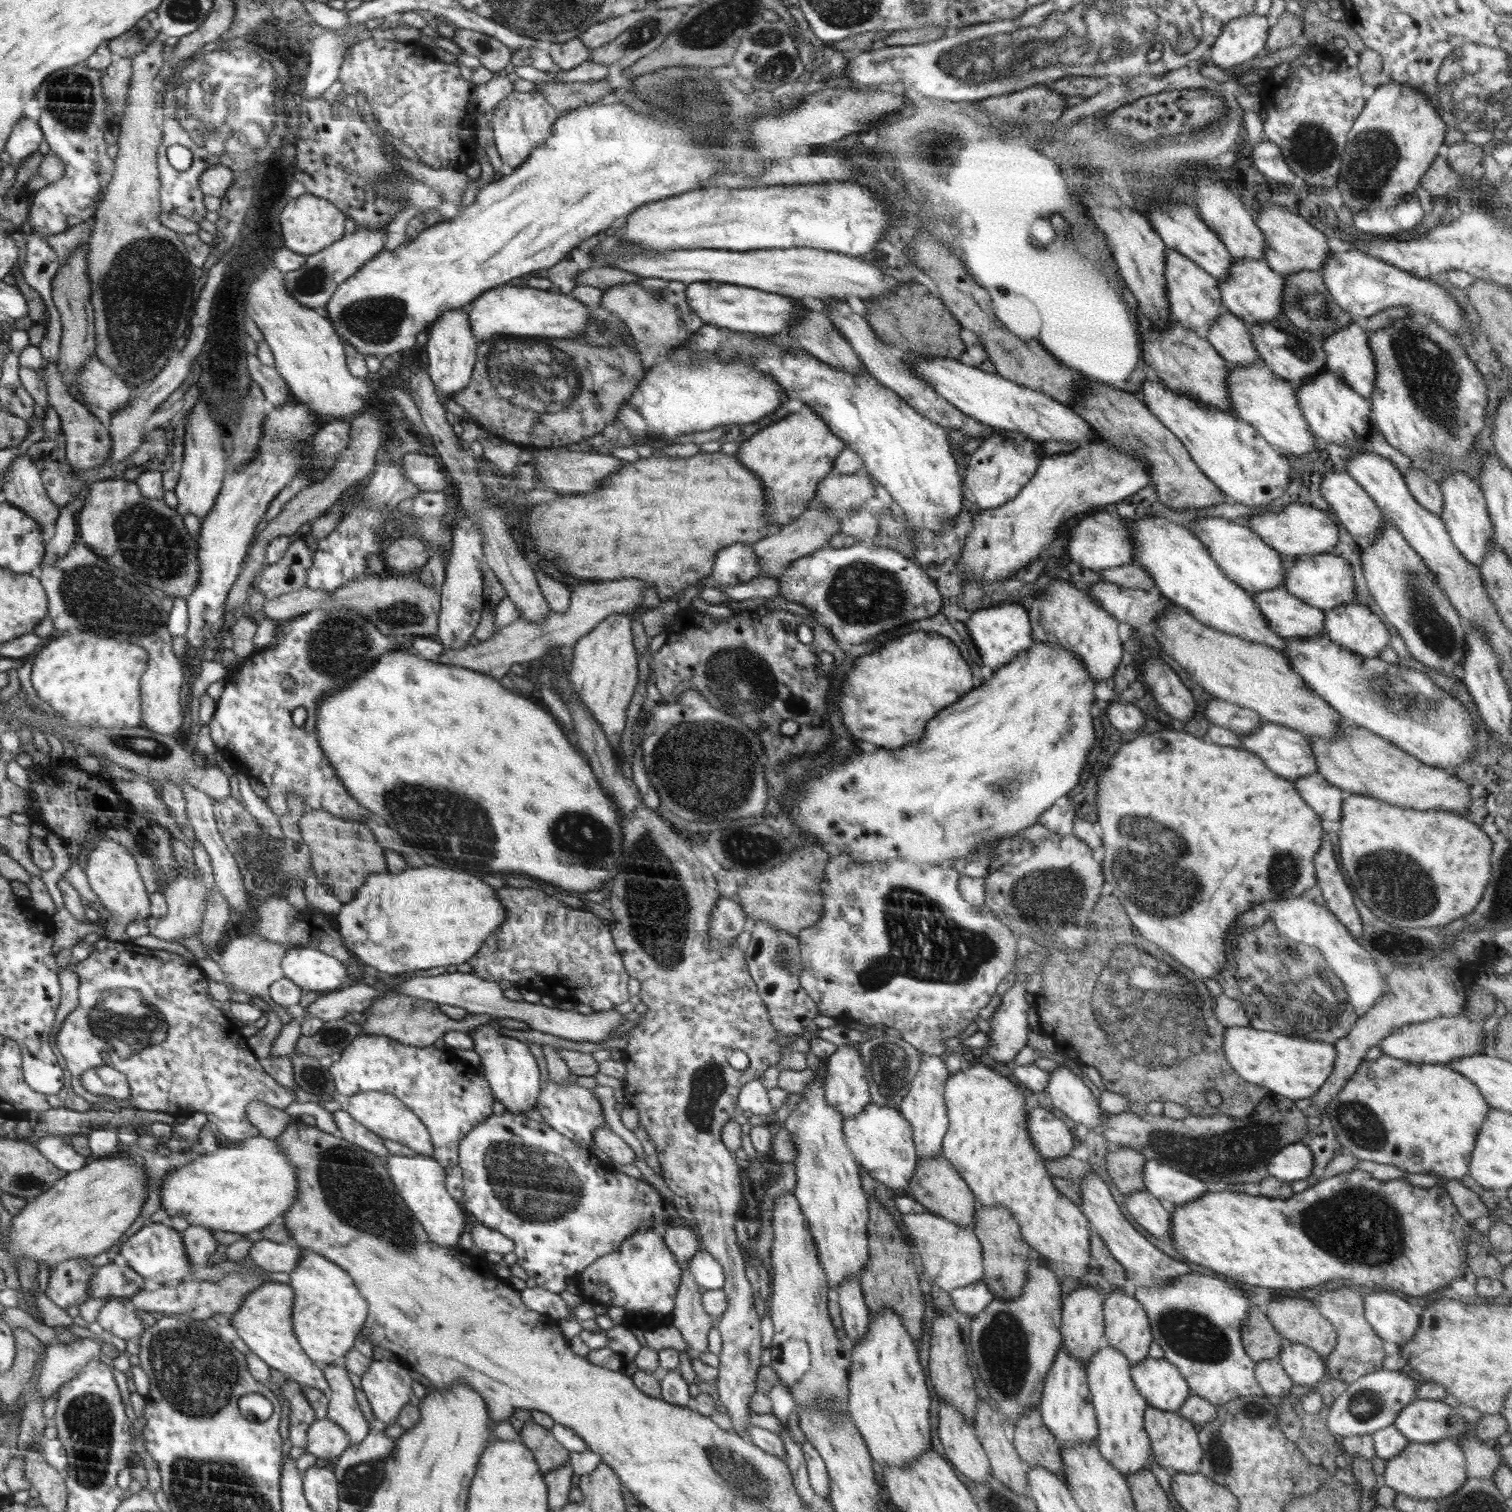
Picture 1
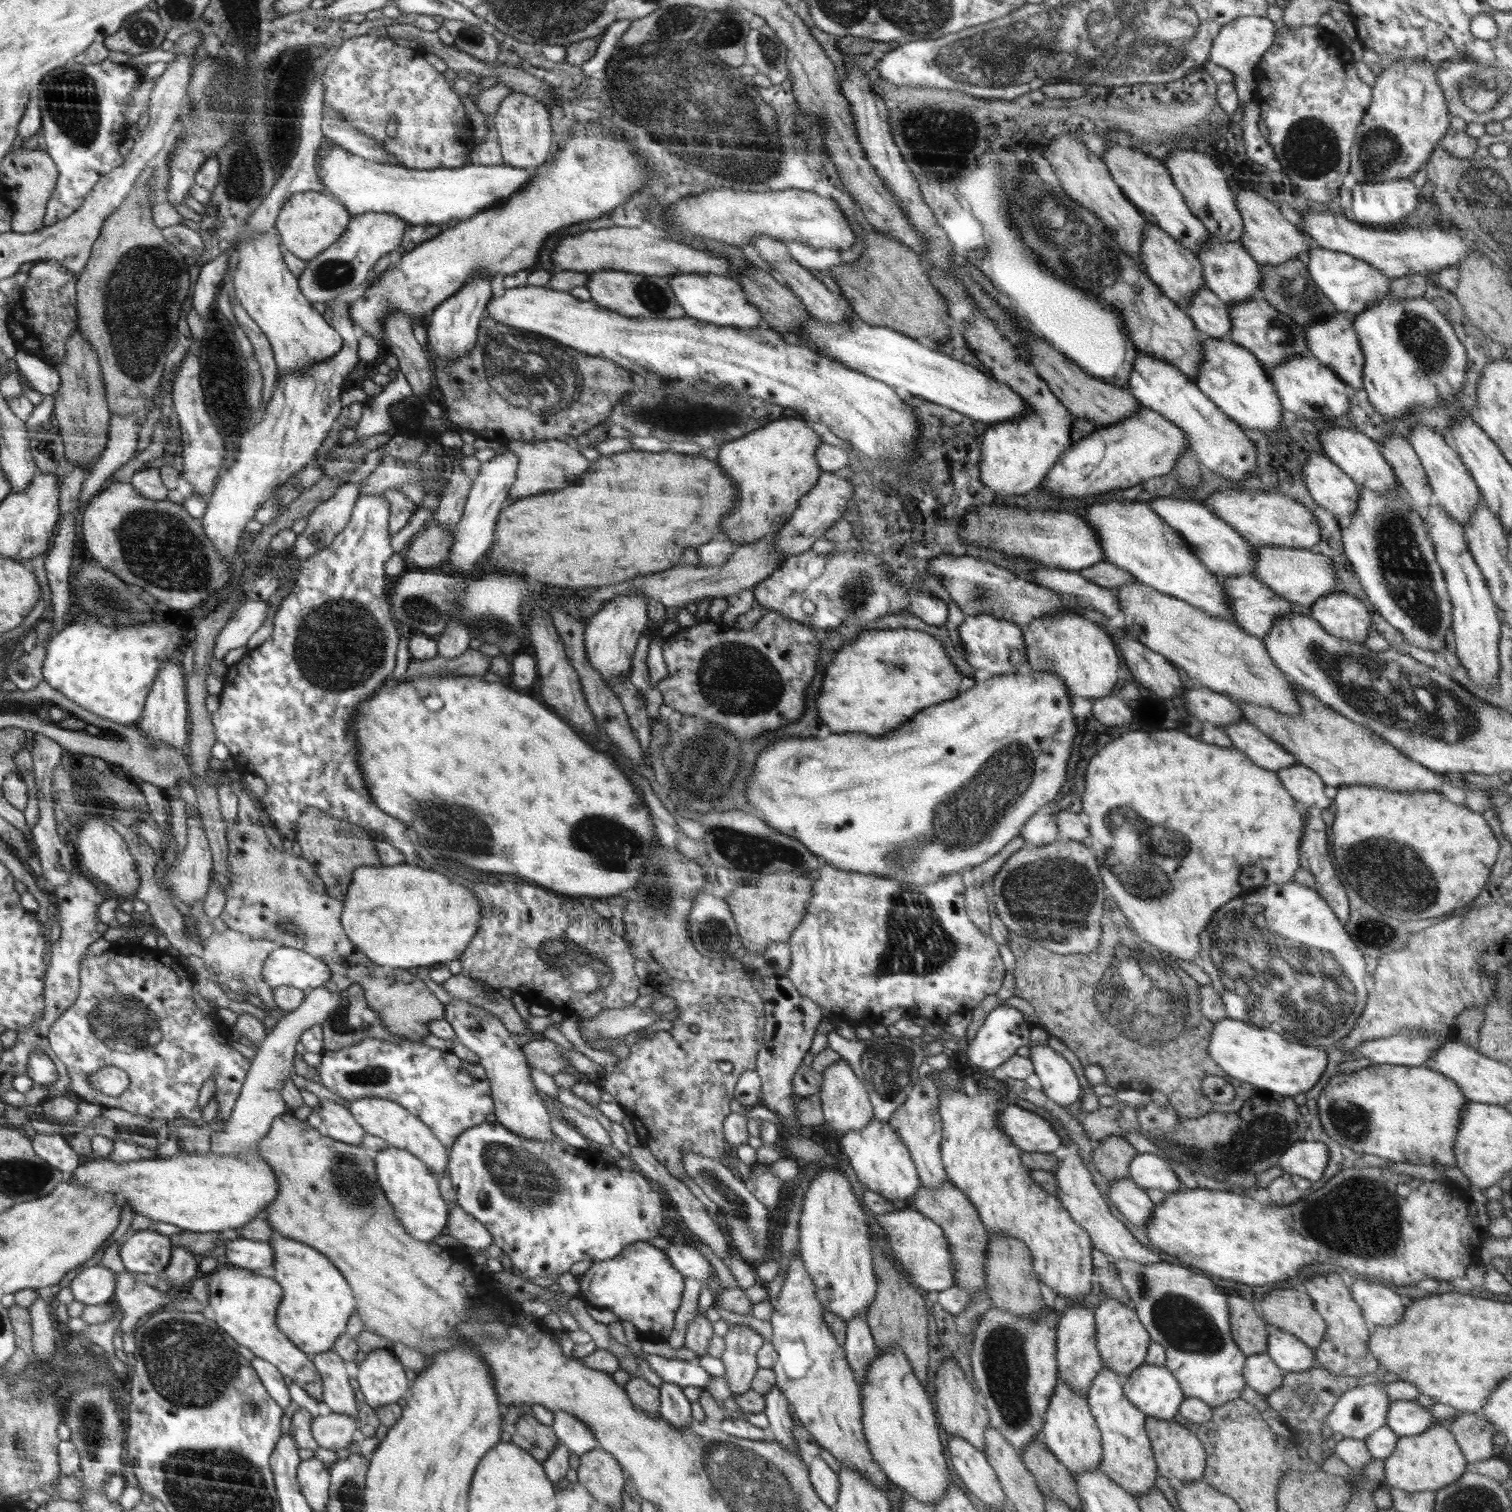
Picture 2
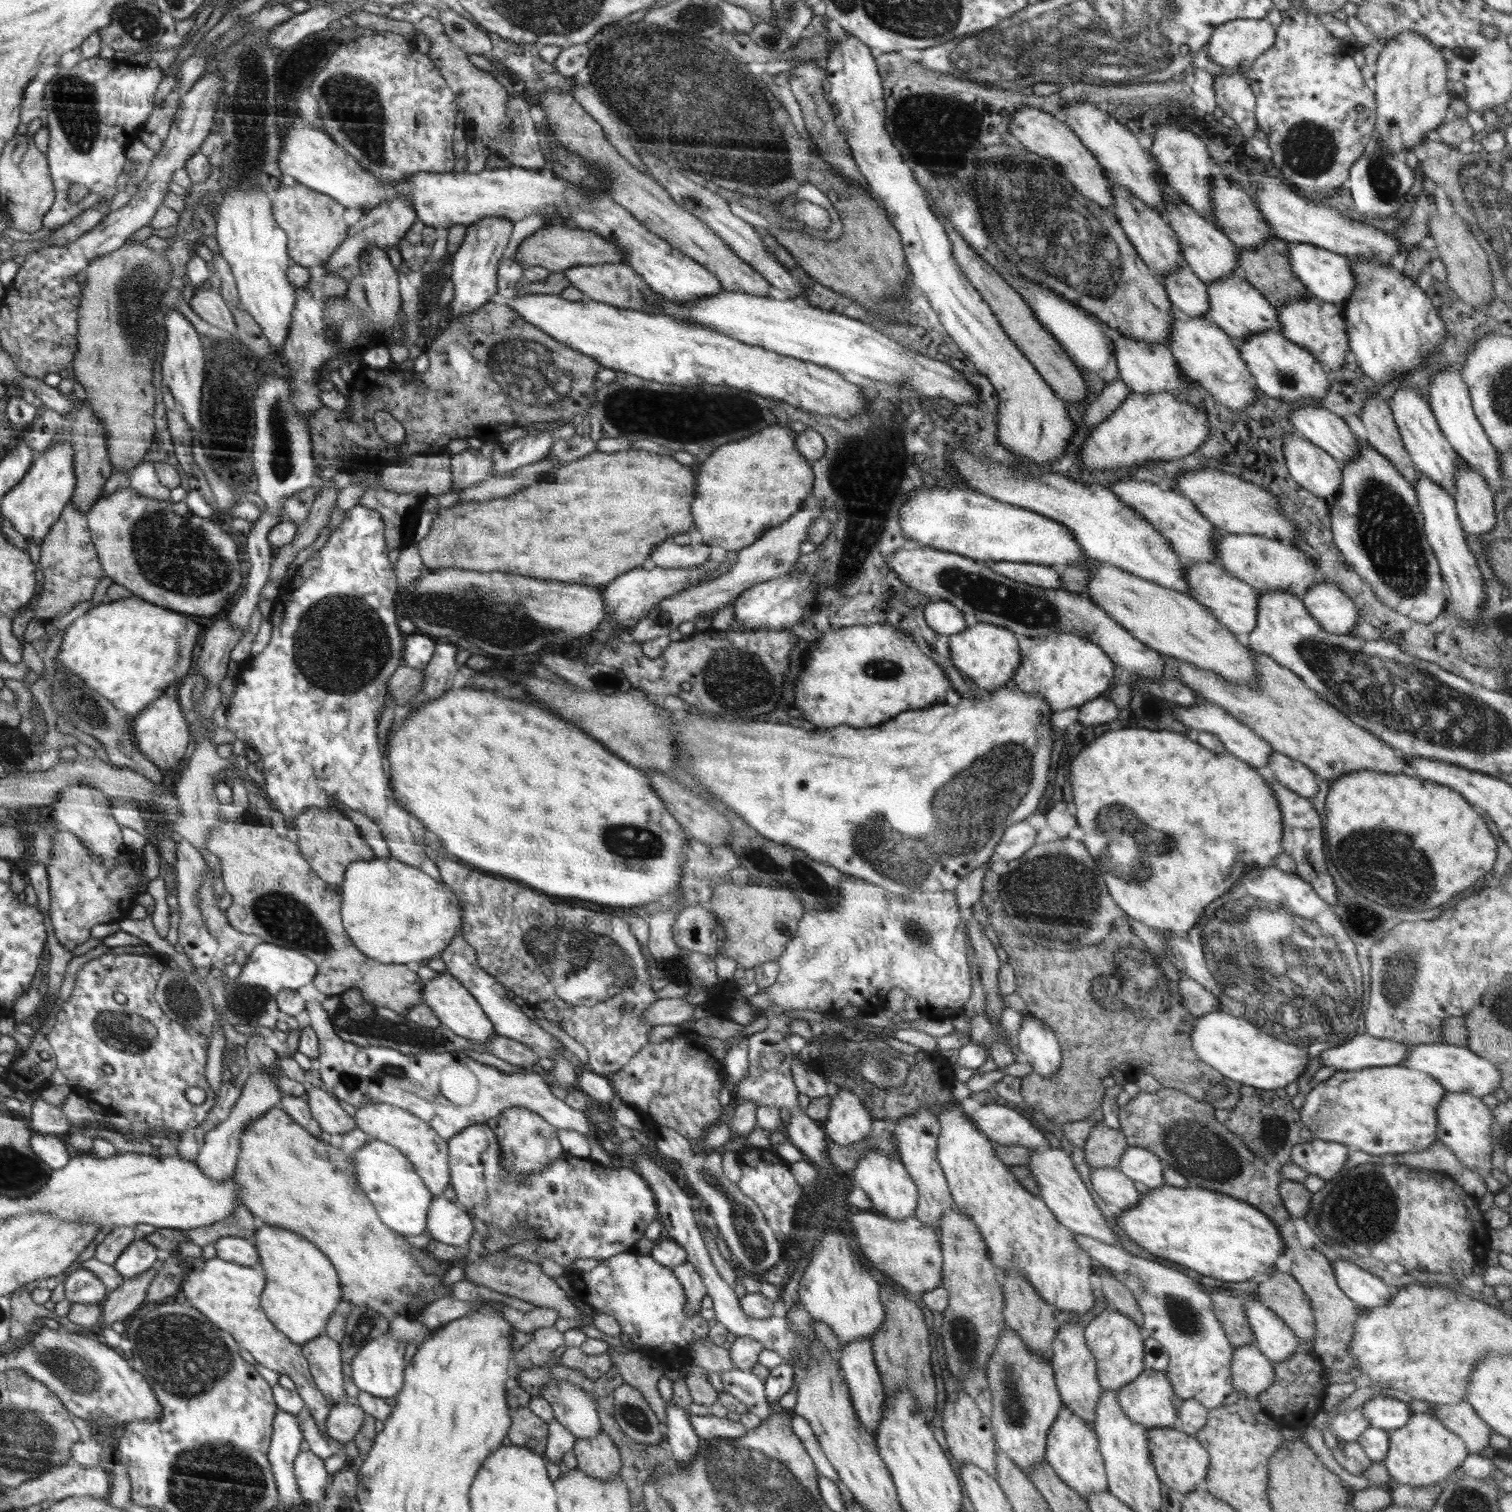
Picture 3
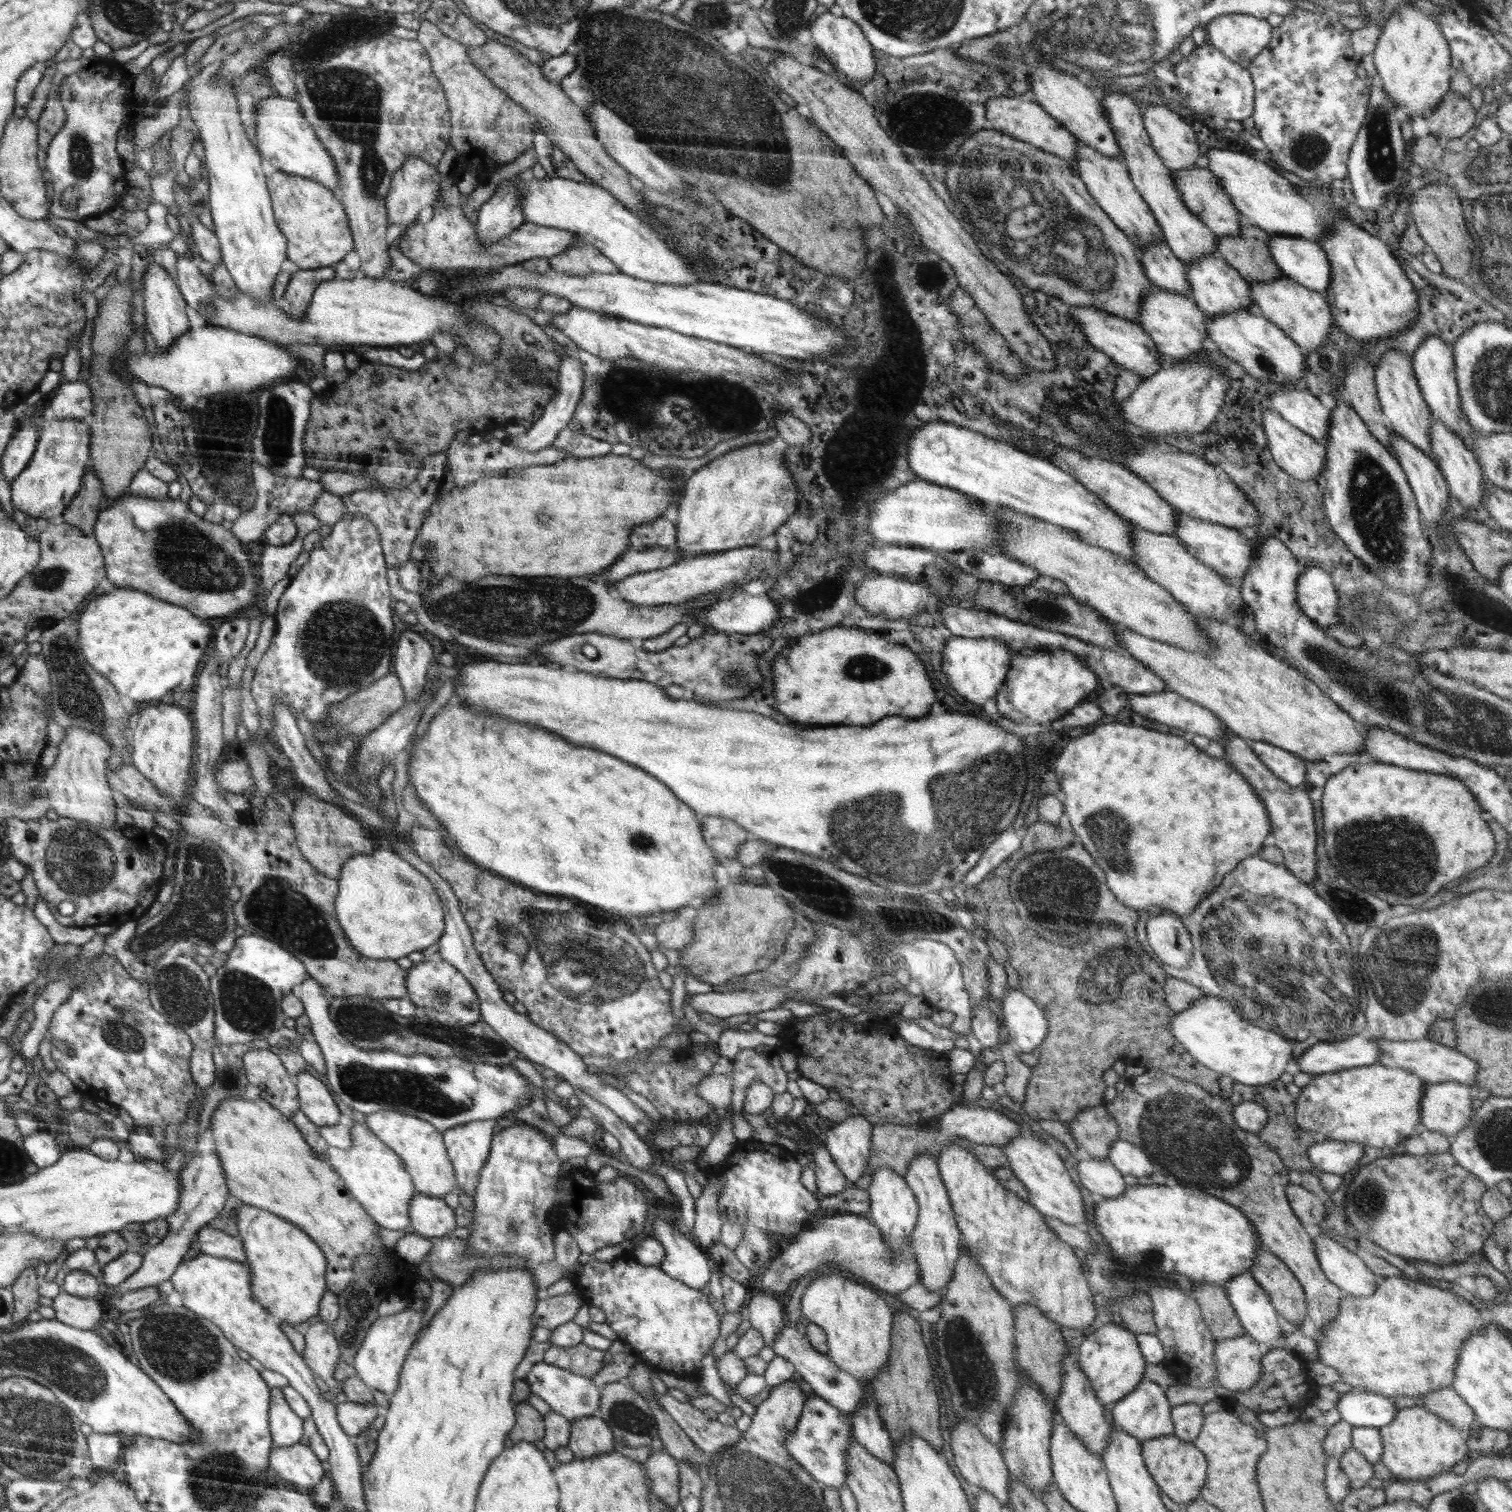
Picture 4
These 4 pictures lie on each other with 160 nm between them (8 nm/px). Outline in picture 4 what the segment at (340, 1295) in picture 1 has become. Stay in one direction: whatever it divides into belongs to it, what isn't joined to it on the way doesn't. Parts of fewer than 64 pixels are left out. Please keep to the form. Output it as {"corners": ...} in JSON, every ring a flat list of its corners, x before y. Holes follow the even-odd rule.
{"corners":[[240,1203,235,1217,237,1218,238,1237,246,1248,248,1259,245,1263,250,1264,253,1270,253,1291,256,1299,274,1316,278,1316,280,1320,288,1322,291,1326,309,1322,314,1315,318,1314,322,1295,328,1291,326,1274,329,1271,329,1264,323,1249,309,1233,298,1225,272,1212]]}

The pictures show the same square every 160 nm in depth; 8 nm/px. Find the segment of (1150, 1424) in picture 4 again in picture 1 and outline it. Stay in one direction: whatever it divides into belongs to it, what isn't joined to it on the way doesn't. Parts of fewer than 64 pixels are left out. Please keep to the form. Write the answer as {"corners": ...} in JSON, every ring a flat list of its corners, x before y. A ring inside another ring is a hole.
{"corners":[[1146,1357,1131,1368,1138,1392,1150,1407,1176,1413,1192,1394,1180,1371,1170,1361]]}

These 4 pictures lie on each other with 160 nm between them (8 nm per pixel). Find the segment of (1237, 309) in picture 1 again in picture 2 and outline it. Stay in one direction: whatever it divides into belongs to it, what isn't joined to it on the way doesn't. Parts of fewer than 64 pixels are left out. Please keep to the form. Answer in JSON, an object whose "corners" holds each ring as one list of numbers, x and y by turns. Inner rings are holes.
{"corners":[[1211,236,1206,248,1199,250,1197,259,1202,265,1205,286,1216,293,1228,306,1259,297,1258,290,1262,278,1259,271,1261,264,1256,262,1239,243,1232,244]]}

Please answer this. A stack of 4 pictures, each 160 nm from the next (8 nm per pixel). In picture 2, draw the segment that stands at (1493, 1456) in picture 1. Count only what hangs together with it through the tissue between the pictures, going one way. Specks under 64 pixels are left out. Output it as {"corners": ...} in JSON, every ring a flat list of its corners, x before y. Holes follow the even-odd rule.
{"corners":[[1474,1411,1459,1412,1445,1425,1455,1436,1468,1463,1477,1463,1494,1456,1493,1436,1498,1432,1487,1419]]}

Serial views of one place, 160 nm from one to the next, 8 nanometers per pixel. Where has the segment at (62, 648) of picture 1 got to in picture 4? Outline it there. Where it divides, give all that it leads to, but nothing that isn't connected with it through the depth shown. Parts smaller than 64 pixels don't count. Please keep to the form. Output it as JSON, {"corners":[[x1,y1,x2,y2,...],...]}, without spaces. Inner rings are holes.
{"corners":[[116,587,113,592,98,595,79,617,78,644,88,666,106,678,116,692,138,704,159,702,167,693,188,690,194,684,200,660,212,638,212,628,200,617,196,618,190,609,128,587]]}

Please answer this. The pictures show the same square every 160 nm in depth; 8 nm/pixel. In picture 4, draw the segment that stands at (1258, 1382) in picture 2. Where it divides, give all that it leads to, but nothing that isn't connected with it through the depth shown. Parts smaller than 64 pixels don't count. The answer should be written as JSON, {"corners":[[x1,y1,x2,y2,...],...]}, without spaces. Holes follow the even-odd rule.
{"corners":[[1244,1334,1239,1337,1232,1337,1229,1339,1219,1339,1214,1347,1214,1360,1217,1367,1215,1368,1215,1384,1228,1389,1232,1393,1237,1393,1247,1388,1250,1388,1261,1375,1261,1358,1263,1354,1260,1352,1260,1344,1254,1340,1250,1335]]}

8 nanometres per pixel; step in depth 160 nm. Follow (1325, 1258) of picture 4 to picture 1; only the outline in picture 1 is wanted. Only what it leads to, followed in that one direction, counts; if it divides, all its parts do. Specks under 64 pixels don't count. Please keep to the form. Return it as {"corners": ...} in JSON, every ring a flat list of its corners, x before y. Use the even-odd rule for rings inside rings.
{"corners":[[1388,1292,1363,1294,1365,1319,1384,1340,1400,1346,1413,1338,1420,1322,1420,1310]]}

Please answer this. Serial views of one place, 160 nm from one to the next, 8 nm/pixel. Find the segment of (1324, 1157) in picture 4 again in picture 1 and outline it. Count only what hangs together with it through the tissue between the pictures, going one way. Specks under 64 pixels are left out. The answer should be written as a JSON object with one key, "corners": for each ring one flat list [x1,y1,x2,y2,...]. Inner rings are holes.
{"corners":[[1295,1143,1282,1148,1266,1164,1266,1174,1292,1183,1312,1173,1313,1157,1308,1146]]}

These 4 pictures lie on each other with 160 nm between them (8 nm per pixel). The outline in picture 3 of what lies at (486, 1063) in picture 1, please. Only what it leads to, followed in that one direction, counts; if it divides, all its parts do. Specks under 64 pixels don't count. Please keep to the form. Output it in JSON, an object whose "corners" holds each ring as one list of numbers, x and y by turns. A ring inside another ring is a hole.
{"corners":[[438,973,436,978,424,984,425,1005,432,1009,438,1020,445,1024,458,1036,463,1036,476,1044,484,1044,490,1036,496,1034,495,1025,478,1004,476,997,454,976,448,973],[514,1106,504,1110,496,1119,496,1134,503,1149,503,1164,510,1170,510,1175,530,1177,532,1174,538,1174,538,1171,554,1163,562,1155,556,1127,550,1125,545,1117,533,1109]]}

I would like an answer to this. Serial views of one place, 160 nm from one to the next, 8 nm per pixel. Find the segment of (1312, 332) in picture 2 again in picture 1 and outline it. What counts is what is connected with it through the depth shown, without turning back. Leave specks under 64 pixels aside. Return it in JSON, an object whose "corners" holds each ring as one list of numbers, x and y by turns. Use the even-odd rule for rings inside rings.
{"corners":[[1353,316,1348,326,1322,340,1322,348,1326,353,1326,368,1332,373,1337,373,1348,386,1354,389,1354,392,1369,397,1374,390,1376,371,1374,357,1362,322]]}

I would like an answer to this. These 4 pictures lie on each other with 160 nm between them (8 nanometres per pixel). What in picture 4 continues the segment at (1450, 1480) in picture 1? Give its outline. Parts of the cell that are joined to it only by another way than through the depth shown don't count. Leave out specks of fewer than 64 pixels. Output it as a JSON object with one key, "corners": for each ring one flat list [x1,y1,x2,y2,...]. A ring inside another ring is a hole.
{"corners":[[1420,1404,1398,1410,1398,1416,1379,1429,1383,1442,1382,1464,1394,1477,1410,1481,1427,1480,1450,1471,1462,1460,1467,1460,1467,1437,1447,1420,1435,1416]]}

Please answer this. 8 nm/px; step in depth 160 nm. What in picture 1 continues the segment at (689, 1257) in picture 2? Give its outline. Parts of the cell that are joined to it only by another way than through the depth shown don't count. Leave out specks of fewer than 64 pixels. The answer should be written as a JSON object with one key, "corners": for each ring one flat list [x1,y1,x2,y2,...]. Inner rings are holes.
{"corners":[[703,1249,690,1258,688,1273,694,1277,699,1286,706,1289,721,1289,726,1280,723,1267]]}

